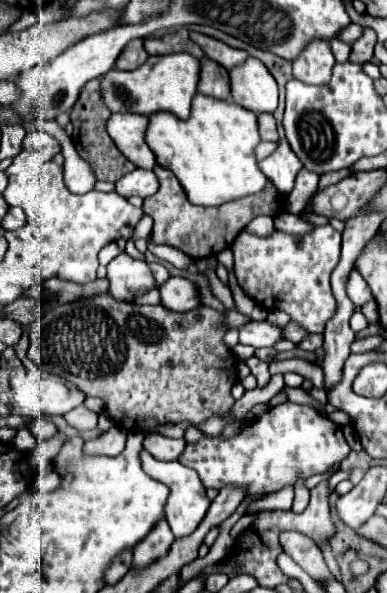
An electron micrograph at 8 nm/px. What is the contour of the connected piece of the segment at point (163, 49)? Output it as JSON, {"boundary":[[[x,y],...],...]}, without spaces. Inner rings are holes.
{"boundary":[[[185,27],[175,31],[175,33],[169,33],[169,35],[161,37],[161,39],[147,39],[145,49],[147,49],[149,55],[169,55],[169,53],[185,51],[185,53],[197,57],[197,59],[205,57],[203,49],[189,39],[189,31]]]}

